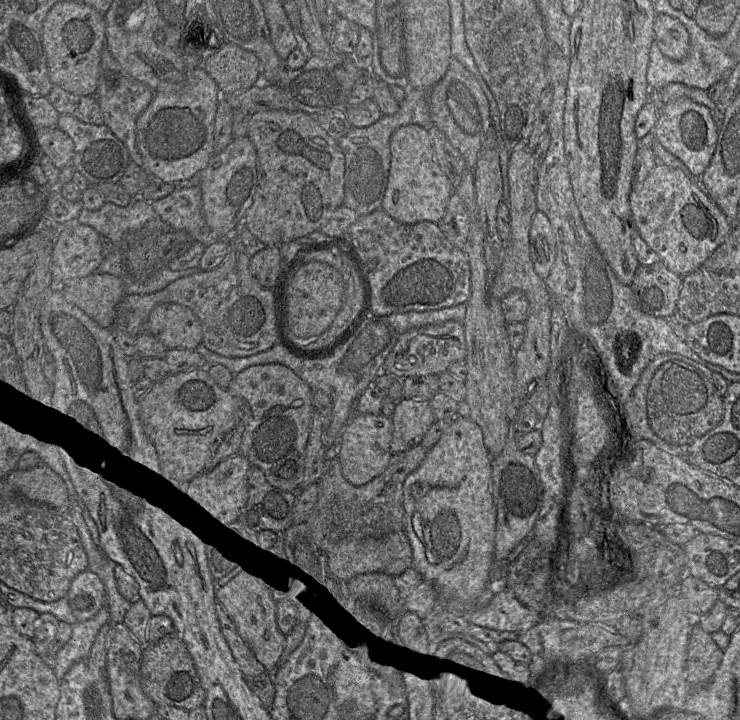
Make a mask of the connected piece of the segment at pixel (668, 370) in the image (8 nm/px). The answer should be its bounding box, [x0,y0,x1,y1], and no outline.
[646,356,723,446]

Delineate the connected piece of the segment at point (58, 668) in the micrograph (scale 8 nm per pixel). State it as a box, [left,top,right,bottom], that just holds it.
[49,605,109,684]

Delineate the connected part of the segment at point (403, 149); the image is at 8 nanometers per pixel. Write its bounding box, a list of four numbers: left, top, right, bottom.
[381,124,455,224]

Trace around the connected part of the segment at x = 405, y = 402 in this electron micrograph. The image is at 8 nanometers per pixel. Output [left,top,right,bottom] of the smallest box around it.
[392,398,436,454]

